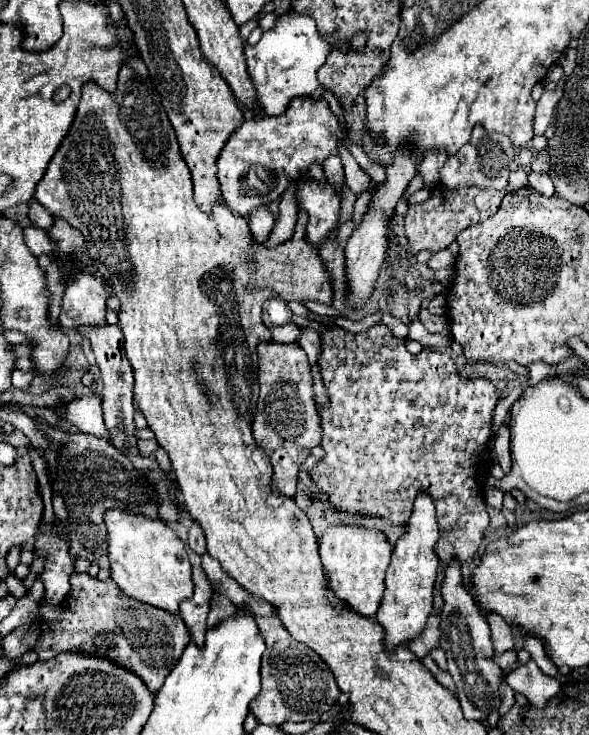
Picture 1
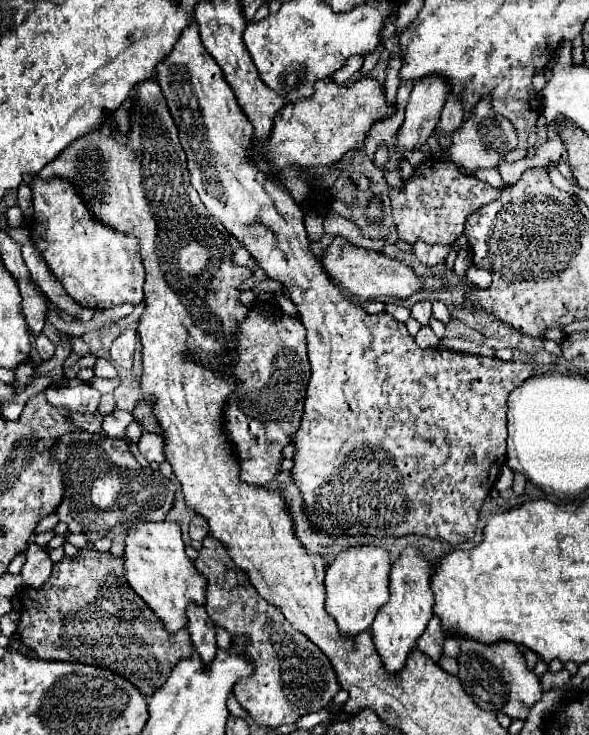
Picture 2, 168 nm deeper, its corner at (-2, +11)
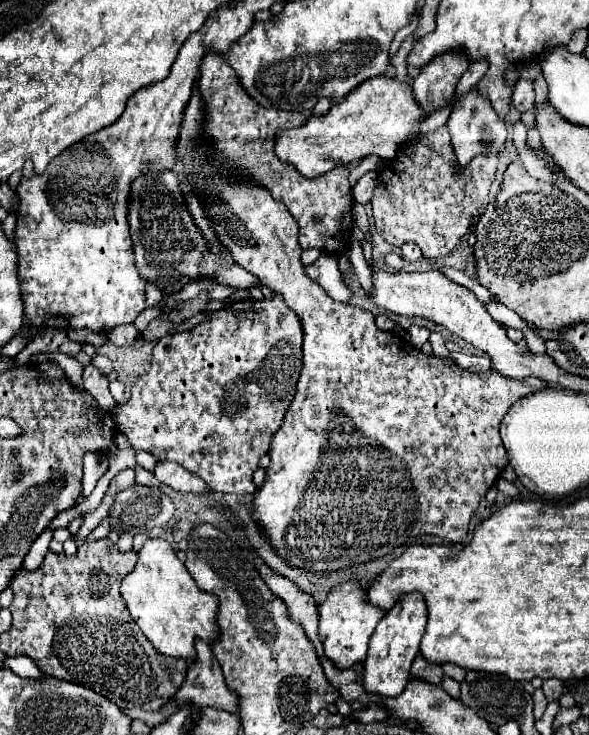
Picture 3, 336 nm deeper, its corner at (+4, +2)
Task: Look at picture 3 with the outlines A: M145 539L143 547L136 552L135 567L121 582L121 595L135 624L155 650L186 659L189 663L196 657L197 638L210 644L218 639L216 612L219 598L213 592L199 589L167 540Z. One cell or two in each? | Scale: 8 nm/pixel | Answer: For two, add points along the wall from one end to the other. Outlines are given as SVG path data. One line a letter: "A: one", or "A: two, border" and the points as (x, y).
A: one

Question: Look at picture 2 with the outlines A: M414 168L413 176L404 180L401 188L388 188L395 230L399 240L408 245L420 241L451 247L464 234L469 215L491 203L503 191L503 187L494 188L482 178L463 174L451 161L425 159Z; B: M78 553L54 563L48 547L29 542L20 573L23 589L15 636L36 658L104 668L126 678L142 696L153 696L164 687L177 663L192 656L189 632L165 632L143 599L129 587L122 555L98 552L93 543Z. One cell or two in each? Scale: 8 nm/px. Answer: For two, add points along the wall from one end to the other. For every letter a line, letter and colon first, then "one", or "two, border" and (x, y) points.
A: one
B: two, border (54, 563), (51, 567), (50, 576), (40, 586), (25, 586), (23, 588)

